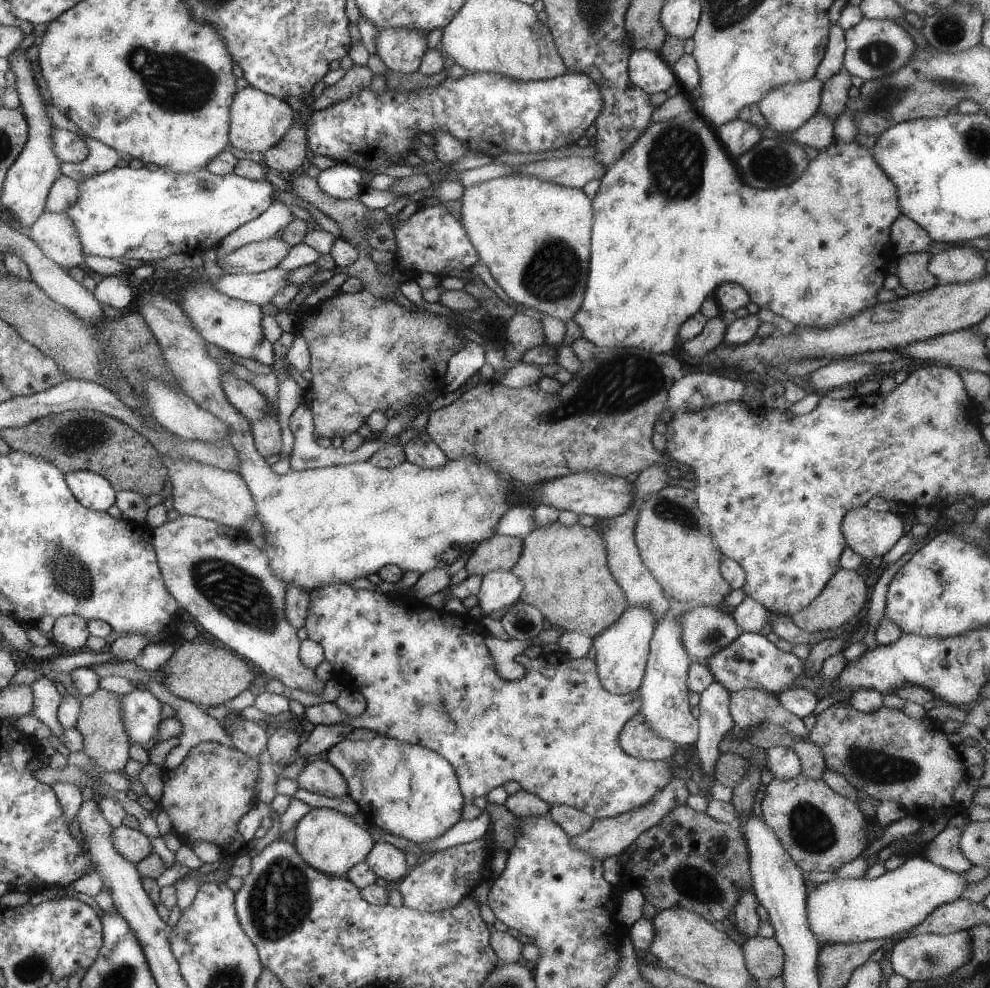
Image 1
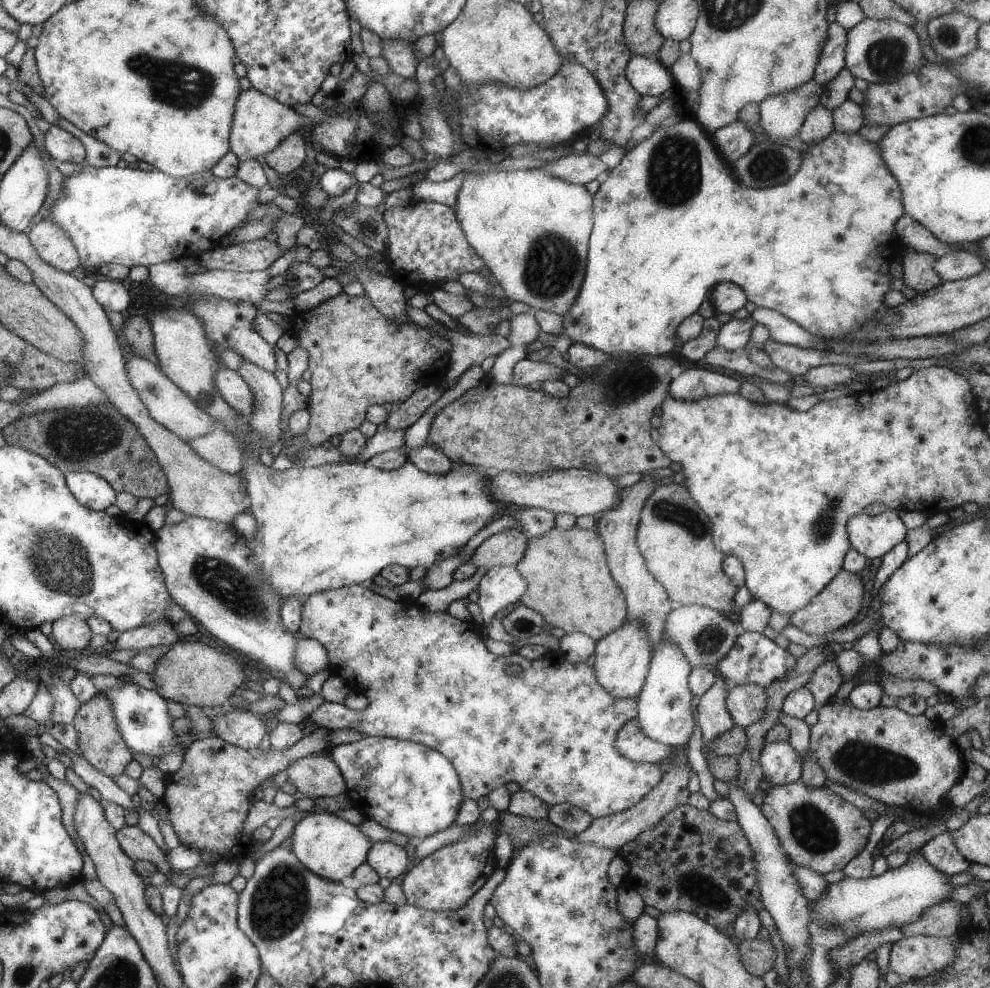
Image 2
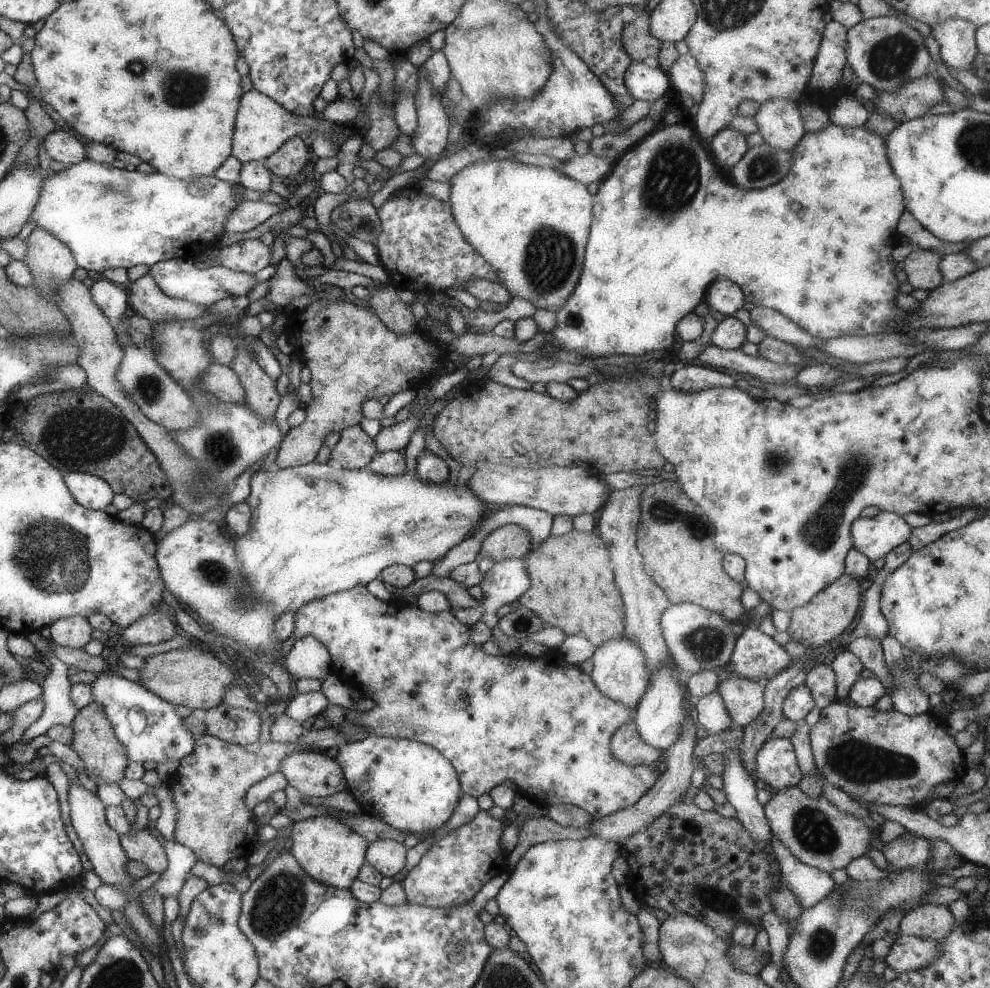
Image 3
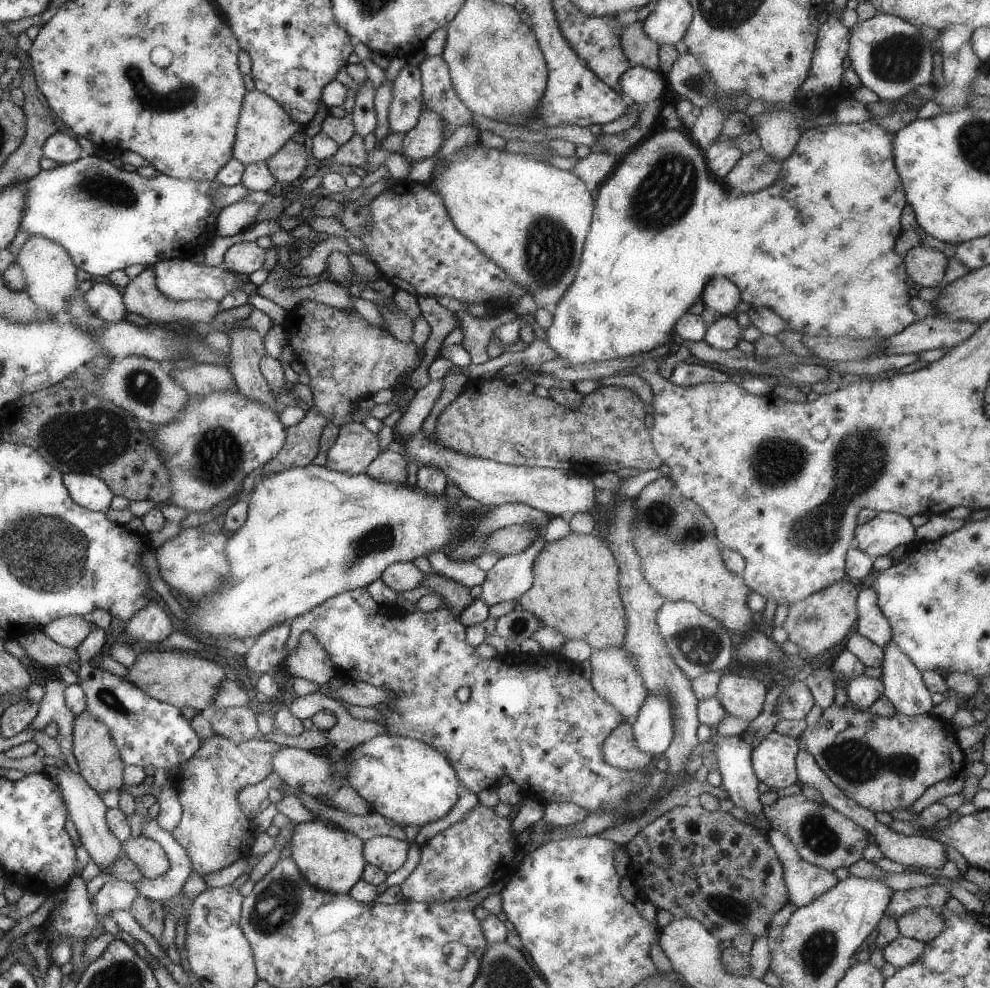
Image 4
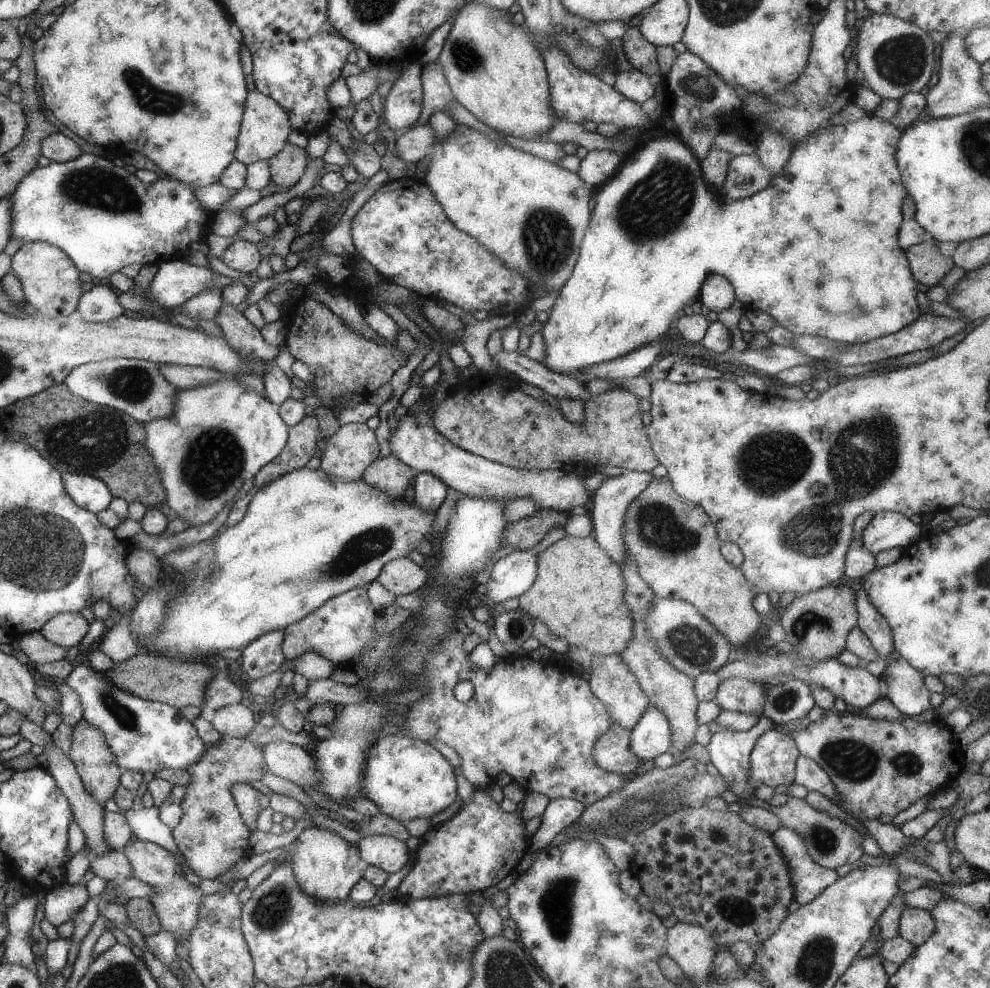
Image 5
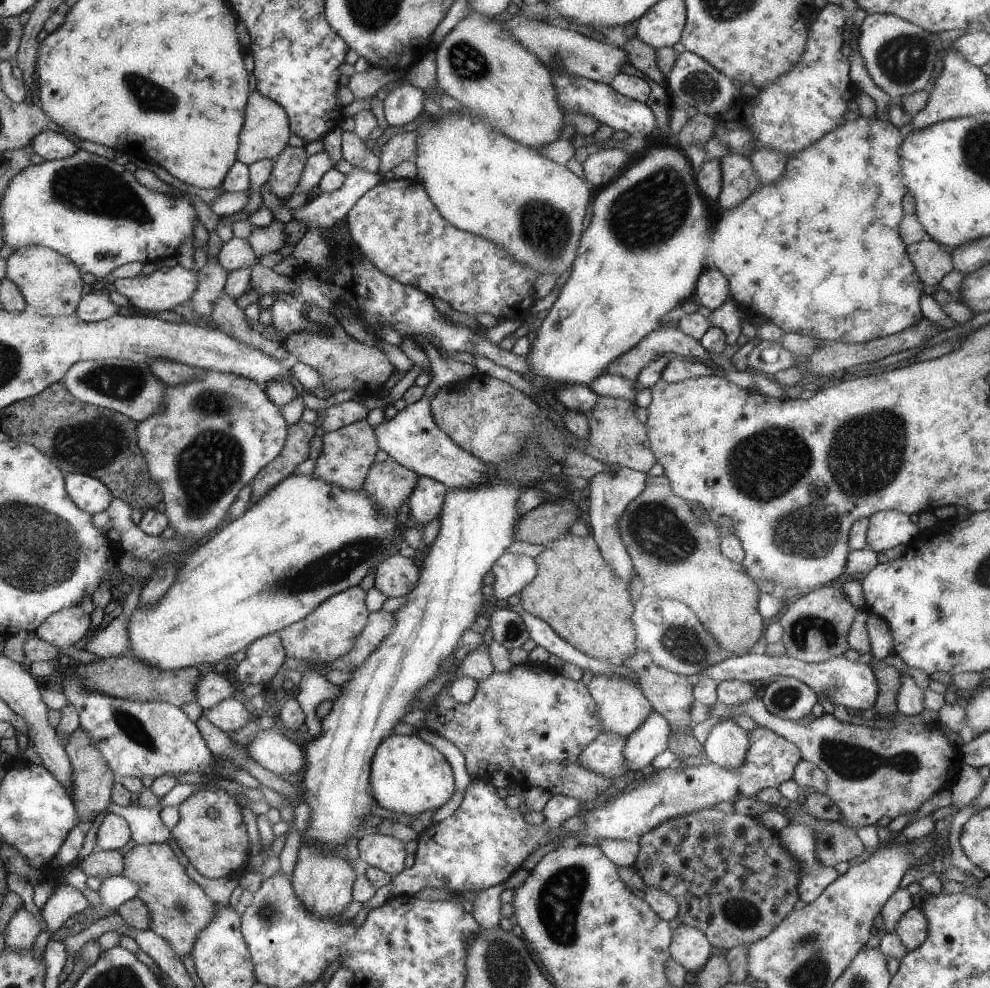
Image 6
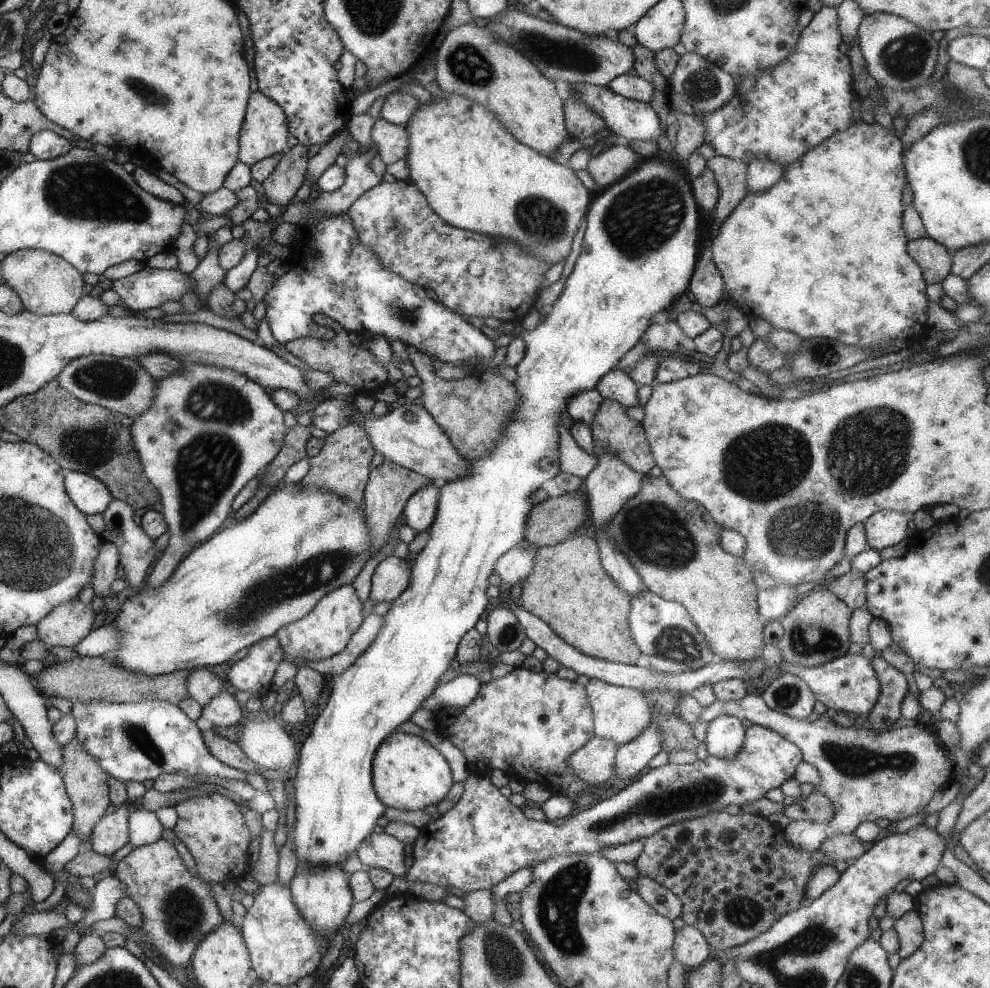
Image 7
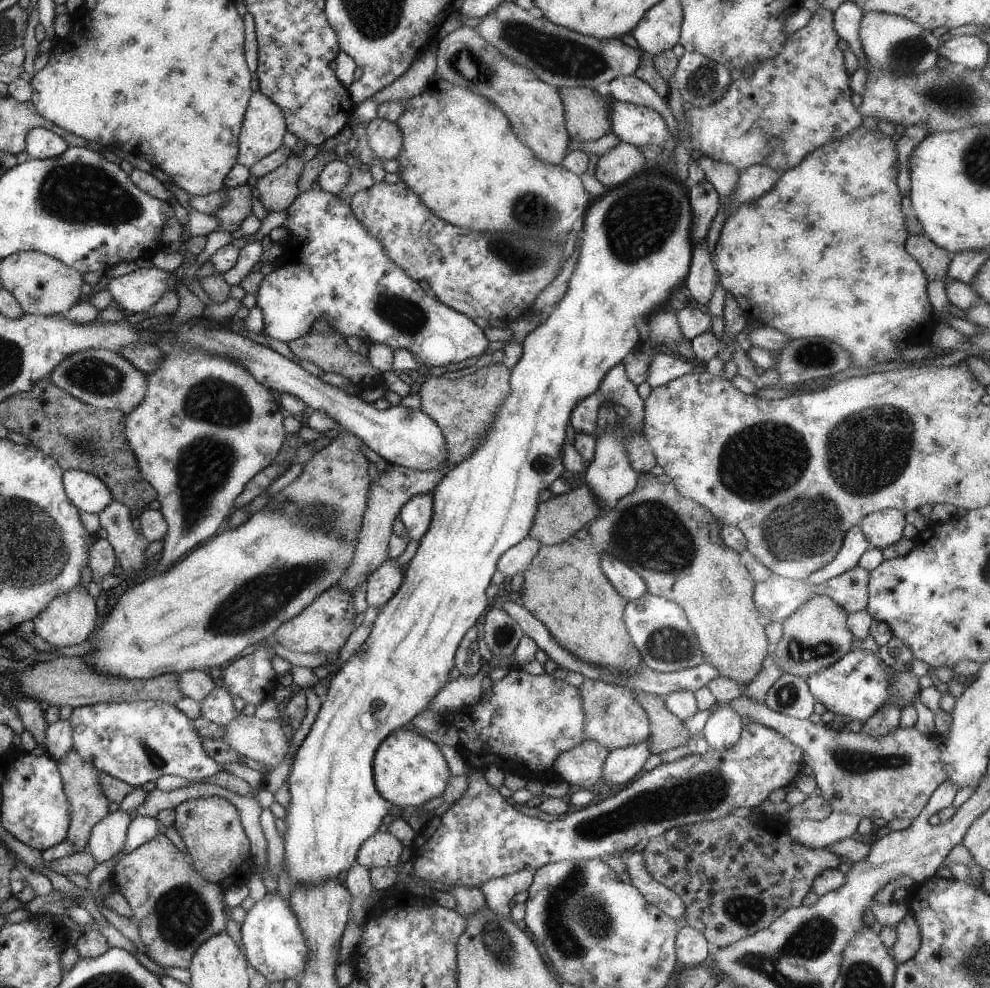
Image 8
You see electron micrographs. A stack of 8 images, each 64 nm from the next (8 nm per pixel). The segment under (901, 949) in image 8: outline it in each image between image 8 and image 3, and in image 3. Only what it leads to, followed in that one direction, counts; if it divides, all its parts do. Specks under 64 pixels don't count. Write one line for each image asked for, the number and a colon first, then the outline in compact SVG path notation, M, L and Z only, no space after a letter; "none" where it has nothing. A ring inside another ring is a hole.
3: M919 904L907 910L899 922L895 922L895 932L899 936L911 936L911 938L937 942L943 936L947 936L953 926L955 926L955 920L951 918L947 906L935 906L935 904L921 906Z
4: M911 908L901 918L897 918L899 934L903 938L919 940L921 944L931 942L943 930L943 918L931 908Z
5: M907 908L903 910L899 918L899 936L917 946L923 946L923 942L929 940L929 936L935 930L935 922L927 910L917 910L917 908Z
6: M913 906L911 910L907 910L897 926L895 926L895 934L899 936L899 940L903 942L907 954L915 948L919 948L925 938L927 938L927 918L923 914L923 910L919 906Z
7: M909 910L895 920L893 928L895 928L895 934L899 938L895 954L899 956L899 960L907 960L915 950L919 950L919 946L923 942L921 920L919 920L915 910Z

